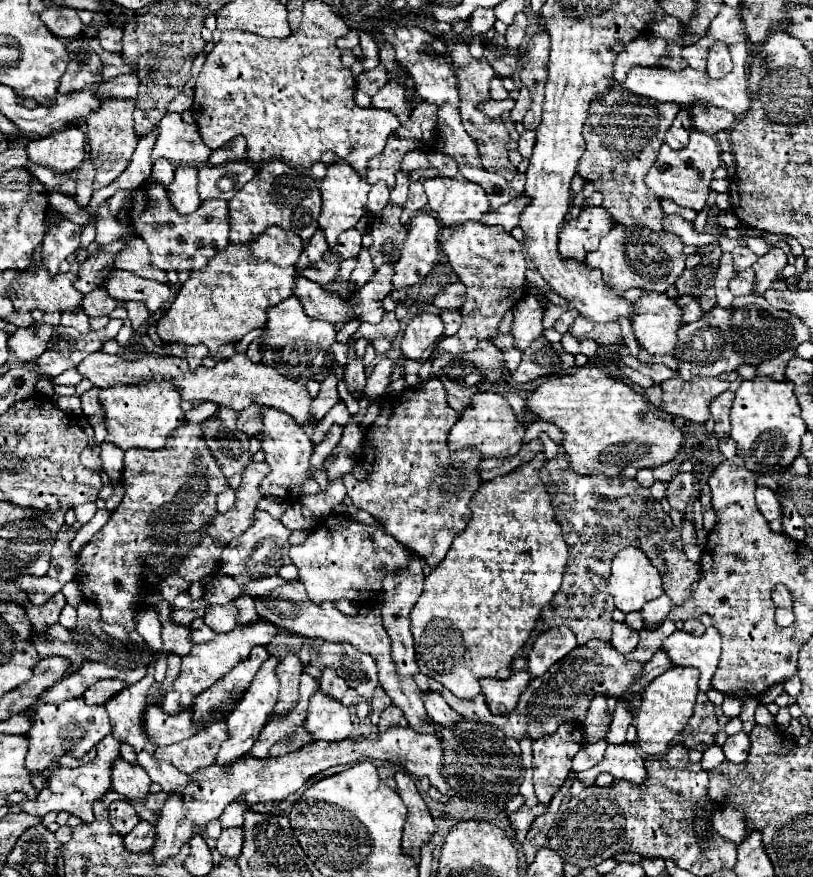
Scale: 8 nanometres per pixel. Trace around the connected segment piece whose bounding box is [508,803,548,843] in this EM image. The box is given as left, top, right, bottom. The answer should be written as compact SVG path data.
M536 805L536 807L522 807L522 809L518 809L518 811L514 811L514 813L508 813L508 819L510 819L510 823L512 823L512 827L516 829L516 837L518 837L518 841L522 843L524 841L524 837L526 837L526 833L530 831L530 825L532 825L532 821L538 817L538 815L542 815L542 813L546 813L548 811L548 807L546 805Z

